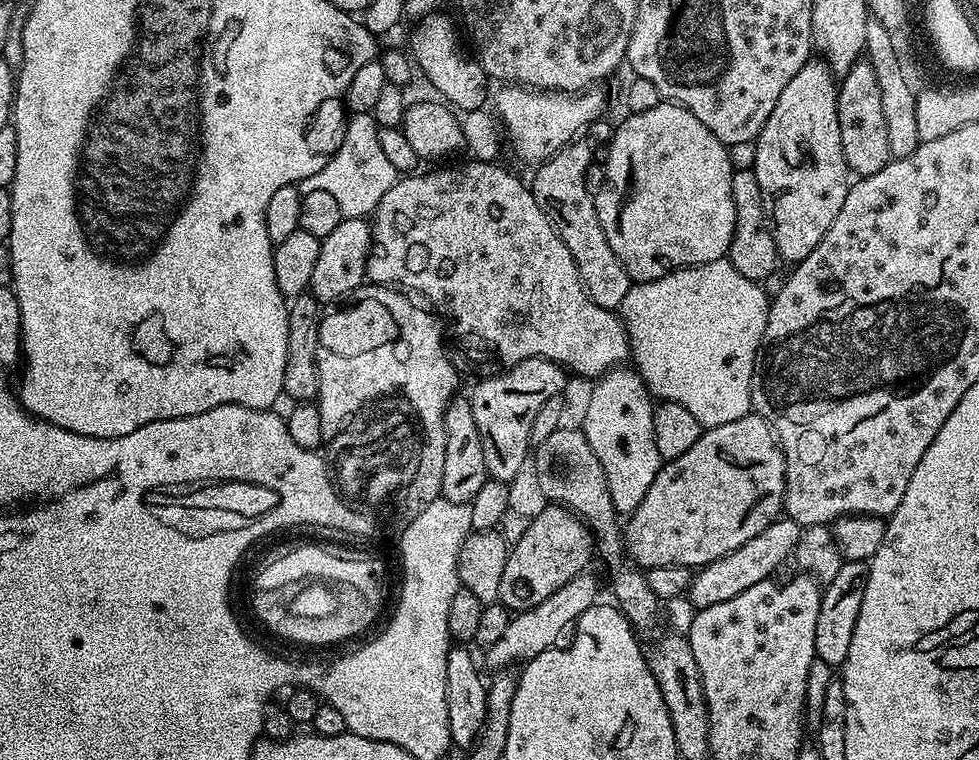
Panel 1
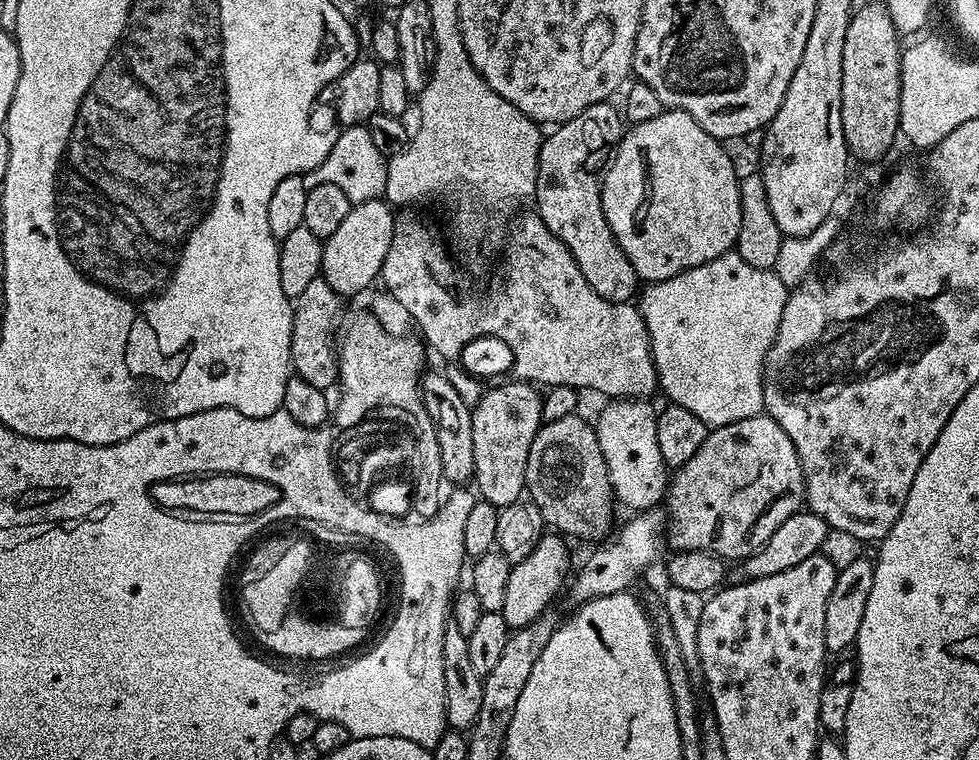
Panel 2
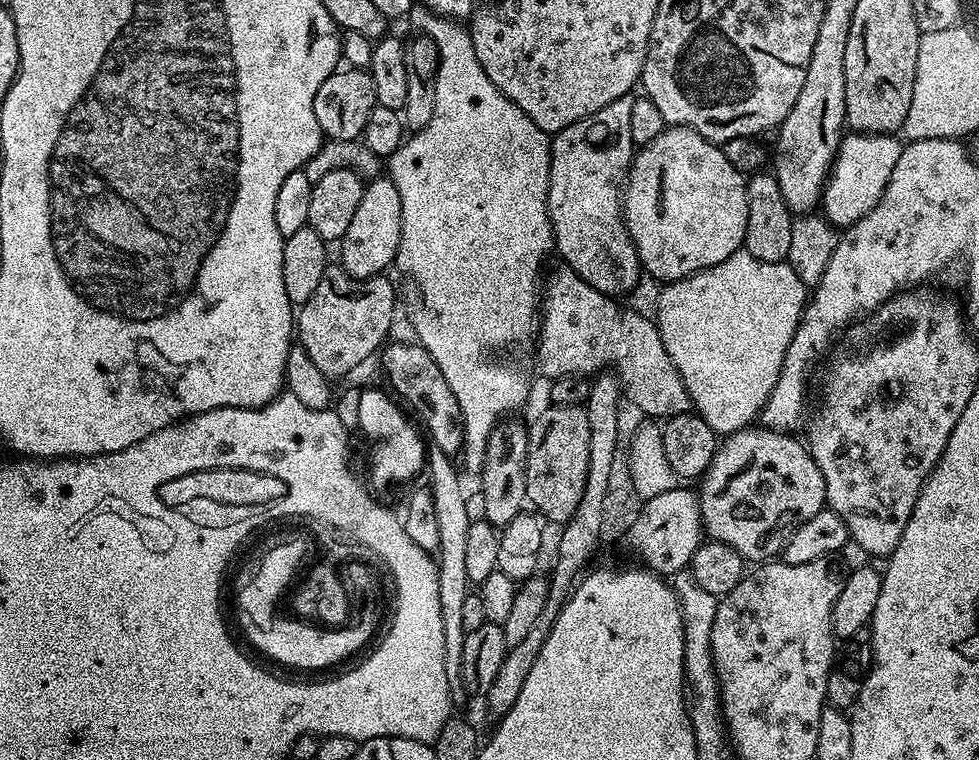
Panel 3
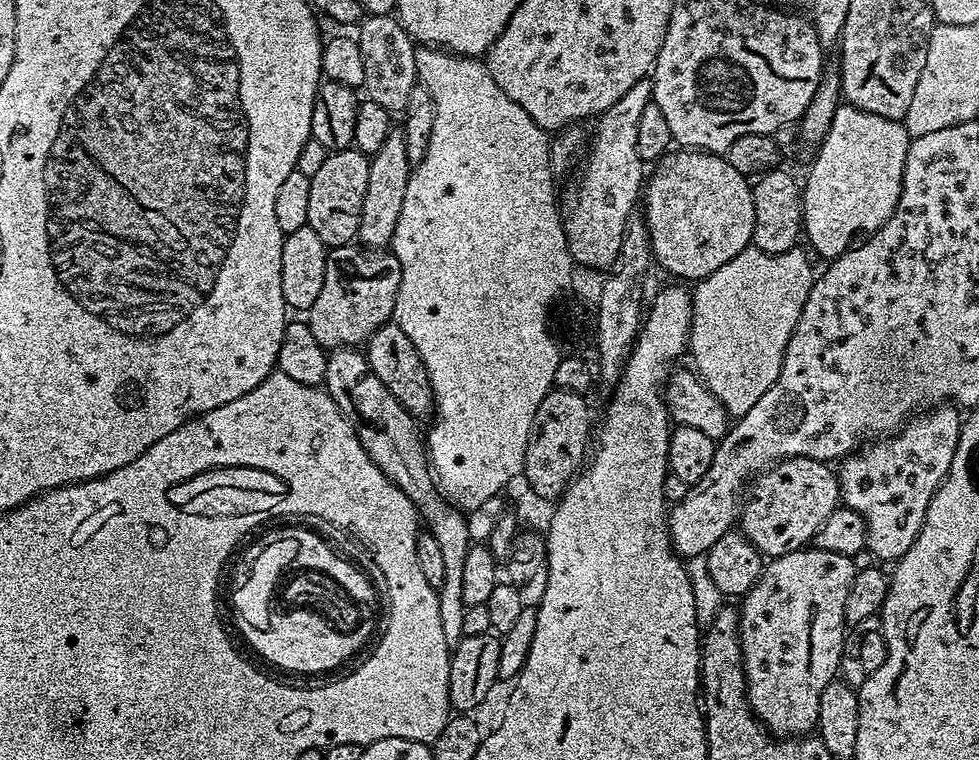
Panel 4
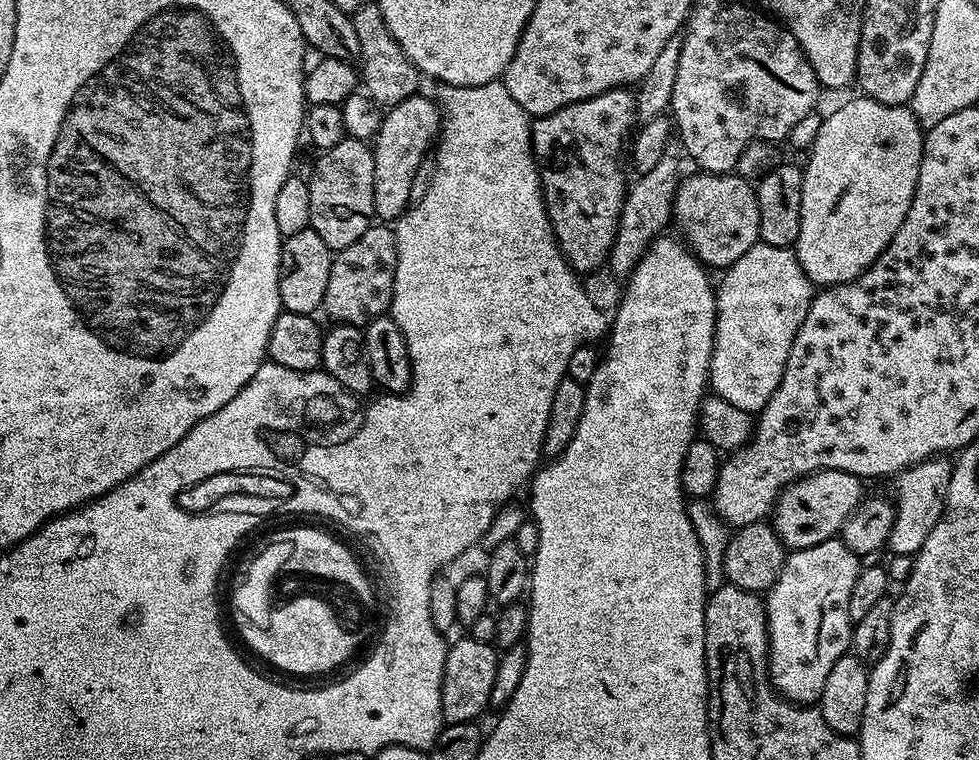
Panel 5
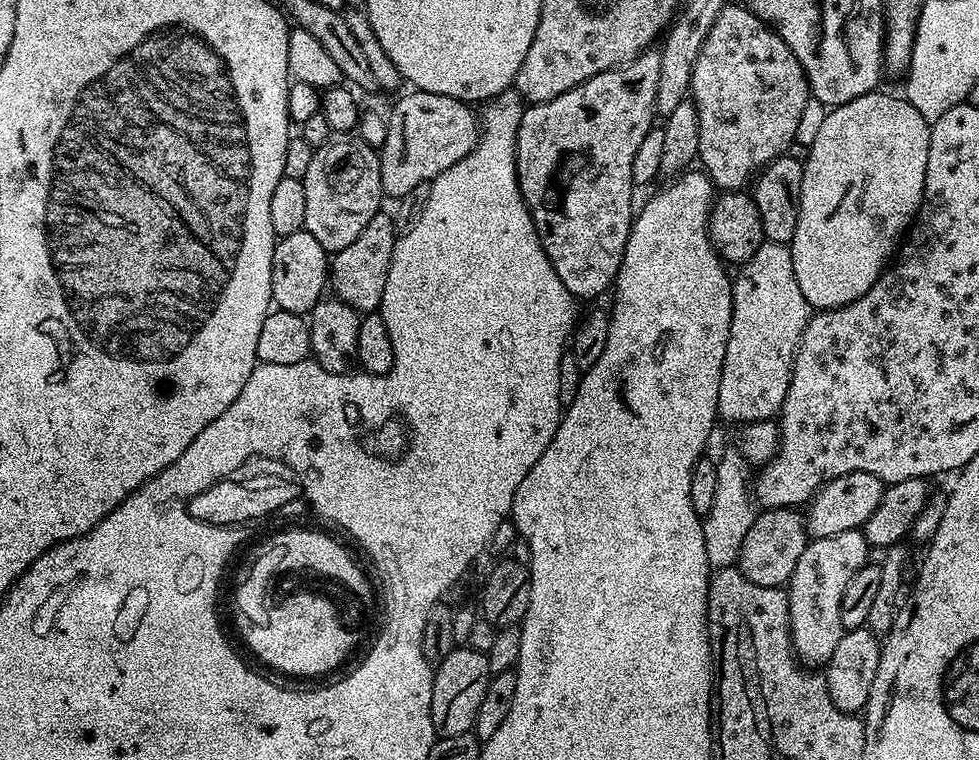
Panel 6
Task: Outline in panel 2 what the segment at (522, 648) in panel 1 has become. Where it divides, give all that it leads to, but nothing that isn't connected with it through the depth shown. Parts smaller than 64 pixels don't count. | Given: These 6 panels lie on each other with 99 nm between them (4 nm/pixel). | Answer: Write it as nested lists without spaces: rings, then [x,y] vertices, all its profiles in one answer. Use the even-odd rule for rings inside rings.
[[[657,506],[650,508],[648,511],[637,511],[632,516],[633,520],[628,520],[620,528],[620,533],[613,535],[606,543],[596,546],[588,556],[588,561],[581,566],[580,570],[575,571],[570,587],[567,589],[568,596],[573,600],[573,605],[579,606],[590,602],[594,598],[606,598],[610,594],[629,591],[633,586],[632,583],[639,578],[640,572],[644,572],[660,556],[660,551],[666,548],[666,512],[663,507]]]

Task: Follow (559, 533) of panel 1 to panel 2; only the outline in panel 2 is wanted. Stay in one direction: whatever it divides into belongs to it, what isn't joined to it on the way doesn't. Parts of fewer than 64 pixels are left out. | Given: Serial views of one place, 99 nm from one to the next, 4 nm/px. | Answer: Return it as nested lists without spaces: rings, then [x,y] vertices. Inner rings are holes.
[[[545,534],[538,542],[538,546],[534,546],[534,550],[530,550],[530,554],[522,562],[512,565],[510,579],[506,582],[505,601],[502,602],[502,610],[500,611],[502,618],[506,618],[506,626],[509,630],[515,630],[534,622],[534,618],[538,618],[542,613],[549,611],[551,604],[548,603],[559,594],[560,587],[562,587],[562,592],[570,576],[570,570],[568,574],[568,548],[564,543],[566,543],[566,540],[563,535]]]

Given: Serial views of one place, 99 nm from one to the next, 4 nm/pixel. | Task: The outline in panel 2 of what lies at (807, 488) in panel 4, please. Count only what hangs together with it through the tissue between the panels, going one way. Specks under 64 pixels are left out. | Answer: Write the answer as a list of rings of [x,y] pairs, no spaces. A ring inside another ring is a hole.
[[[767,414],[742,418],[742,422],[711,429],[694,458],[671,473],[666,493],[666,544],[678,552],[713,552],[725,561],[743,562],[762,550],[774,538],[774,530],[805,504],[804,471],[790,434]]]

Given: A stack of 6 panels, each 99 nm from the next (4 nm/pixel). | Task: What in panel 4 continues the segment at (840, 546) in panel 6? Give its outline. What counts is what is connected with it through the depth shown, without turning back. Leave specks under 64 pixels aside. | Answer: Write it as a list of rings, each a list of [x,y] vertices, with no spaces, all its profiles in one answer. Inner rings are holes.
[[[815,546],[769,559],[758,582],[742,597],[740,613],[740,649],[744,655],[744,677],[748,683],[748,704],[756,719],[777,738],[807,736],[818,722],[818,702],[822,690],[837,679],[840,660],[846,654],[846,594],[858,571],[853,557],[834,554]]]

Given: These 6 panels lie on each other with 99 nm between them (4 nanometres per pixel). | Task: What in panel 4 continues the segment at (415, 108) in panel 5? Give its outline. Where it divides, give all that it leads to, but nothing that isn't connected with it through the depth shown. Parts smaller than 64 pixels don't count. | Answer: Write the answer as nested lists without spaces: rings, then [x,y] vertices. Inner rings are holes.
[[[393,130],[386,138],[382,150],[369,159],[370,182],[366,186],[366,202],[362,202],[362,222],[360,223],[359,243],[366,248],[387,249],[394,238],[398,226],[398,214],[402,214],[402,198],[406,198],[406,182],[414,165],[407,158],[404,133]]]

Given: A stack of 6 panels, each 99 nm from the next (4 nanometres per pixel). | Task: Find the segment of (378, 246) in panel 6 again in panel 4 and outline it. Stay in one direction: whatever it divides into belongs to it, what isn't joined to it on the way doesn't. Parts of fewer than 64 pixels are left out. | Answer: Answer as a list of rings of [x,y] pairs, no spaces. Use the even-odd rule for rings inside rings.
[[[359,243],[333,248],[326,258],[322,291],[306,313],[306,323],[326,350],[363,345],[377,330],[393,319],[394,302],[402,282],[402,266],[390,250],[366,248]]]

